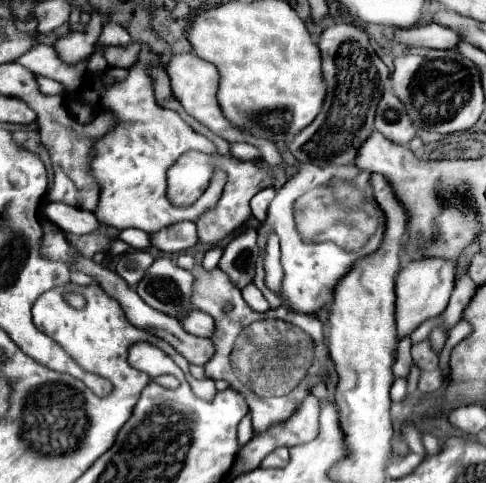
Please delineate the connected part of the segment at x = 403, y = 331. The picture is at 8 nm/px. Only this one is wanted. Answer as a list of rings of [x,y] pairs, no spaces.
[[[442,258],[430,260],[416,260],[410,262],[406,268],[400,270],[396,278],[396,326],[398,326],[398,340],[410,336],[422,322],[436,318],[444,312],[448,298],[454,288],[456,266]]]

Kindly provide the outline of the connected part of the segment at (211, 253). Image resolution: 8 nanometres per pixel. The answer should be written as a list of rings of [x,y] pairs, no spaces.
[[[212,248],[212,250],[208,250],[206,256],[204,256],[204,260],[202,260],[204,270],[214,270],[216,264],[218,264],[218,260],[220,260],[220,256],[222,256],[222,250],[220,250],[220,248]]]

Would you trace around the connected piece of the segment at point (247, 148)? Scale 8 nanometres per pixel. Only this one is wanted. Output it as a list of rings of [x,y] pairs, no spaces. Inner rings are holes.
[[[232,142],[230,144],[230,154],[234,158],[238,158],[238,160],[254,160],[254,158],[260,158],[260,152],[254,146],[246,144],[246,142]]]

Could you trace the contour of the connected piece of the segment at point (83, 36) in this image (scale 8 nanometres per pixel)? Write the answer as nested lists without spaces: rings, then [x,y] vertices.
[[[68,30],[64,36],[60,36],[54,42],[54,50],[66,64],[74,66],[74,64],[90,58],[90,54],[94,52],[94,44],[96,44],[96,40],[92,40],[90,34]]]

